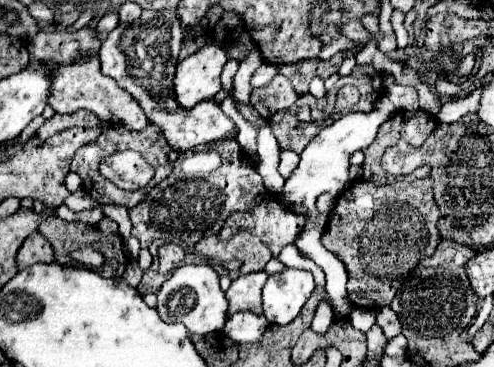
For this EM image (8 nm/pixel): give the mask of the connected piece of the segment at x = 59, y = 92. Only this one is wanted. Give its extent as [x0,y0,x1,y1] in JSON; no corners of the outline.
[50,57,148,131]

